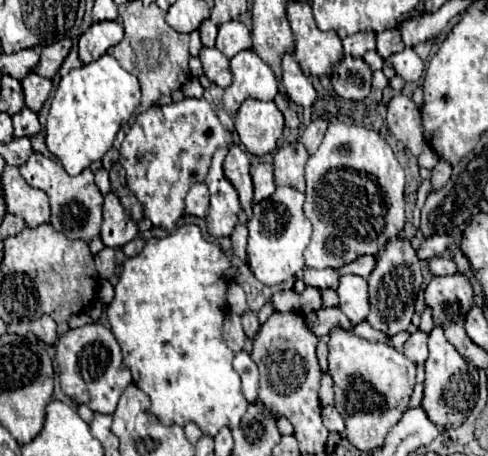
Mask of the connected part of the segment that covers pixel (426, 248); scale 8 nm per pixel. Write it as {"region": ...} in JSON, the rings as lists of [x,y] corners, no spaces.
{"region":[[[436,234],[436,236],[430,236],[422,242],[422,248],[418,250],[418,258],[434,258],[434,256],[440,256],[444,254],[452,244],[452,238],[448,234]]]}

